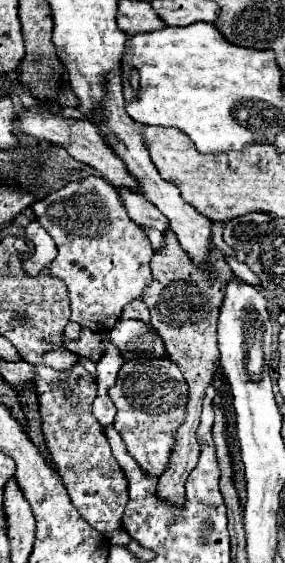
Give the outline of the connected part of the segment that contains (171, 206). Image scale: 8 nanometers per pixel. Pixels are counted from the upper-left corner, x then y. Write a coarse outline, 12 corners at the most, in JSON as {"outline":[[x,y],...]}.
{"outline":[[120,74],[108,76],[108,146],[168,218],[196,266],[212,254],[212,220],[180,198],[152,164],[142,126],[124,110]]}

